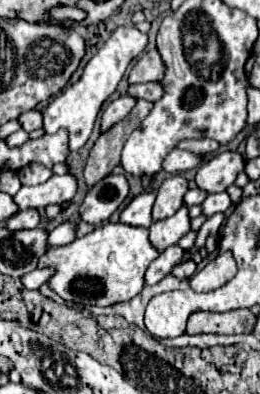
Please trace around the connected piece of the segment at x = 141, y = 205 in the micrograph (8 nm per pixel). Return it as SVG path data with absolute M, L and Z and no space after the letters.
M143 192L131 200L131 204L121 212L121 222L129 226L143 226L149 228L153 224L151 208L155 202L155 192Z

